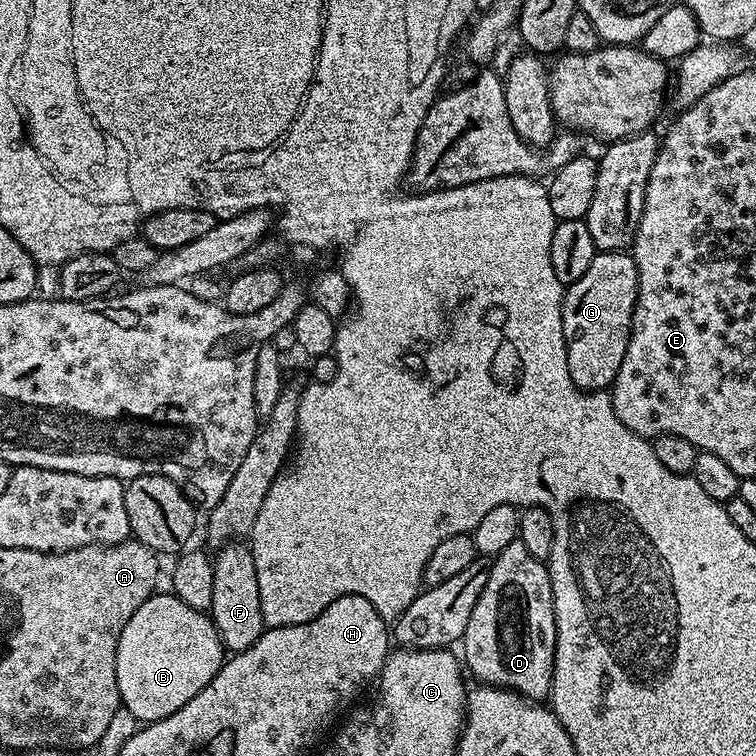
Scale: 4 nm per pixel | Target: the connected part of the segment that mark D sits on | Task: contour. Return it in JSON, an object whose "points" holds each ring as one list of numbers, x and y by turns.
{"points":[[519,538,491,561,478,606,474,606,470,622,466,622,462,647,463,663,479,683,509,688,527,700,549,699,556,657,552,583,547,563,534,558]]}

